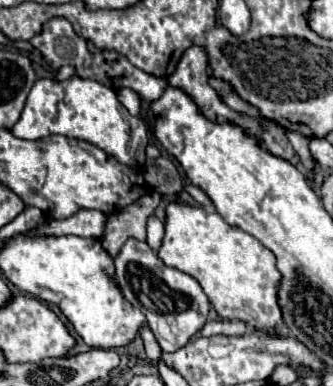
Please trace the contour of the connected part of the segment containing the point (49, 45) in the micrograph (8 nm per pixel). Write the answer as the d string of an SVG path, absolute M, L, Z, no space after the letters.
M51 18L45 26L43 26L43 32L35 38L29 40L41 54L43 58L51 64L51 68L59 70L61 66L69 64L75 68L75 76L77 78L89 78L89 80L97 80L99 84L105 84L113 90L121 90L121 88L131 88L135 90L145 102L155 102L155 98L161 98L163 90L167 88L167 80L165 78L157 78L157 76L151 76L143 70L139 70L137 66L133 66L125 56L113 52L113 50L101 50L101 52L95 52L91 54L89 48L87 48L87 42L77 36L73 30L71 30L71 24L65 20L65 18Z

